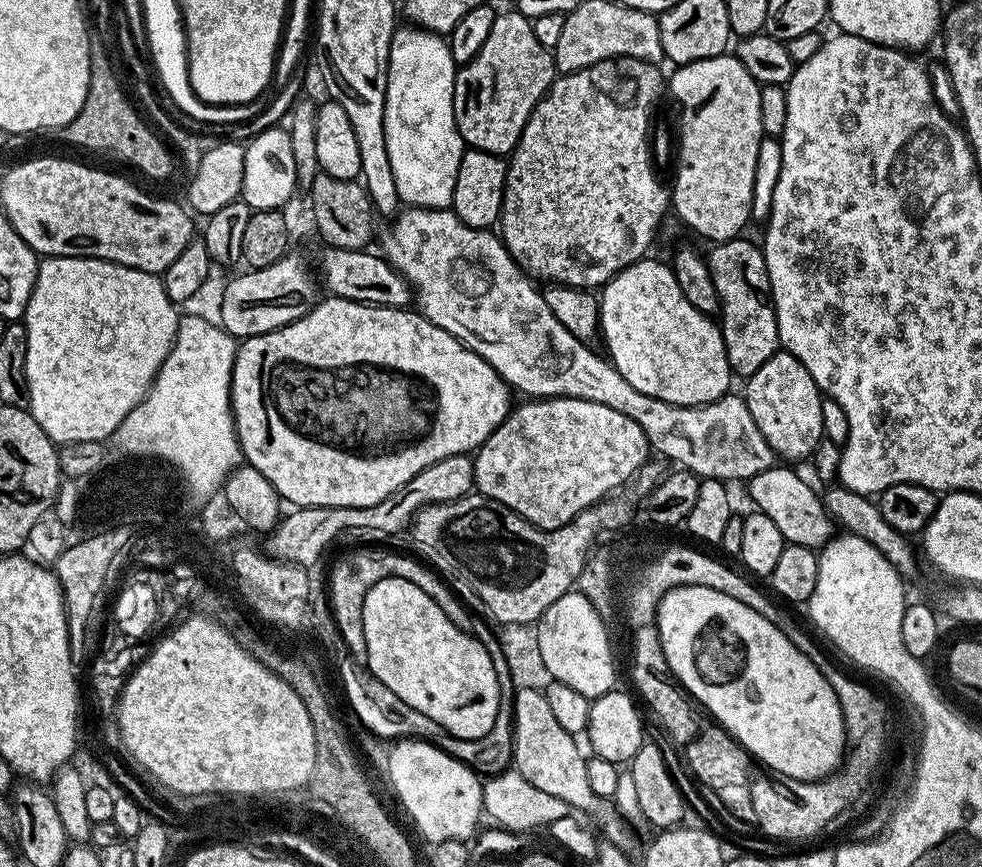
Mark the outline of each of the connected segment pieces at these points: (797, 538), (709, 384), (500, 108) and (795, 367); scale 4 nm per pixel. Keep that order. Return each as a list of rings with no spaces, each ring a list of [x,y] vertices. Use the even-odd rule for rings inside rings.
[[[773,466],[754,474],[747,481],[748,496],[753,500],[755,511],[766,514],[782,530],[782,538],[790,544],[821,549],[833,539],[834,521],[824,509],[824,501],[819,491],[815,492],[802,477],[788,468]]]
[[[645,258],[623,268],[603,285],[598,301],[599,331],[608,328],[608,335],[602,338],[602,344],[608,347],[607,355],[618,374],[622,374],[634,390],[642,394],[656,392],[654,398],[672,405],[687,406],[705,405],[729,394],[734,373],[726,358],[720,324],[712,321],[711,315],[699,312],[690,306],[690,302],[686,302],[686,294],[682,294],[678,286],[676,273],[667,263],[659,264],[656,260]]]
[[[518,10],[501,11],[486,42],[465,64],[454,82],[454,118],[460,137],[472,150],[511,153],[536,104],[557,79],[553,53],[534,38],[529,17]]]
[[[777,350],[769,360],[762,362],[762,366],[758,366],[758,370],[754,370],[752,376],[747,377],[745,384],[748,385],[742,390],[742,397],[747,402],[750,414],[753,415],[763,438],[766,438],[775,455],[780,458],[785,456],[788,460],[806,459],[819,446],[820,440],[822,441],[825,435],[822,393],[816,384],[815,376],[810,374],[810,370],[806,370],[806,366],[802,366],[802,362],[798,362],[798,358],[783,350]]]

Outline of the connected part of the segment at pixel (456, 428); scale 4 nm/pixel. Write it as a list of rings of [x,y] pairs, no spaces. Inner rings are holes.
[[[329,295],[328,300],[321,299],[316,307],[311,308],[306,316],[300,320],[287,324],[284,328],[280,328],[276,332],[267,332],[261,336],[247,337],[236,349],[236,361],[232,367],[232,423],[236,429],[236,442],[239,451],[244,451],[247,463],[254,470],[258,470],[267,480],[274,486],[274,490],[280,495],[281,501],[287,502],[289,505],[298,508],[365,508],[366,506],[374,506],[378,502],[382,502],[382,498],[386,498],[390,494],[394,494],[394,490],[398,490],[406,482],[410,482],[410,478],[414,478],[422,470],[426,470],[426,466],[430,466],[434,462],[438,462],[447,456],[462,456],[465,454],[475,453],[481,444],[486,442],[486,438],[490,438],[490,434],[498,427],[500,423],[507,418],[510,411],[510,403],[508,404],[508,395],[510,389],[504,380],[496,373],[495,370],[485,362],[476,352],[472,352],[465,344],[455,340],[446,330],[442,330],[438,326],[434,326],[428,320],[414,317],[408,313],[408,310],[399,308],[386,308],[378,304],[360,304],[356,300],[347,300],[341,296]]]

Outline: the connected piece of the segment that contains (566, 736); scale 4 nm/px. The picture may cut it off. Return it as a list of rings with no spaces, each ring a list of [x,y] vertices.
[[[519,690],[512,707],[512,725],[514,726],[514,746],[512,747],[512,764],[515,771],[530,782],[530,786],[538,786],[538,790],[558,798],[569,809],[577,813],[585,812],[596,819],[595,827],[601,828],[603,839],[609,840],[620,849],[627,849],[628,836],[616,817],[618,808],[611,799],[594,794],[590,790],[590,781],[586,778],[588,760],[580,753],[577,737],[571,736],[550,711],[541,690]]]

